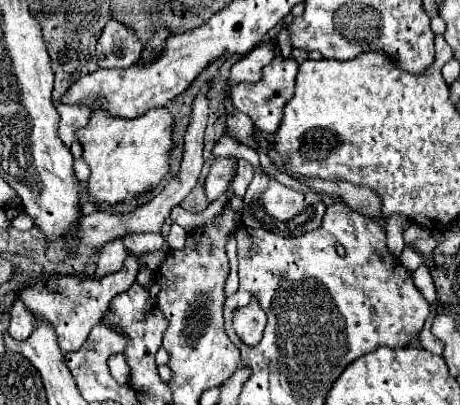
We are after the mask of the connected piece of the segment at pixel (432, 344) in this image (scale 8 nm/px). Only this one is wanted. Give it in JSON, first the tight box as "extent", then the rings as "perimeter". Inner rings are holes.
{"extent":[418,309,444,355],"perimeter":[[[432,309],[432,315],[426,319],[422,331],[418,333],[418,341],[420,341],[420,345],[422,345],[426,351],[436,353],[436,355],[442,355],[444,345],[442,345],[442,343],[432,335],[432,333],[430,333],[430,325],[432,325],[432,321],[434,321],[434,309]]]}

